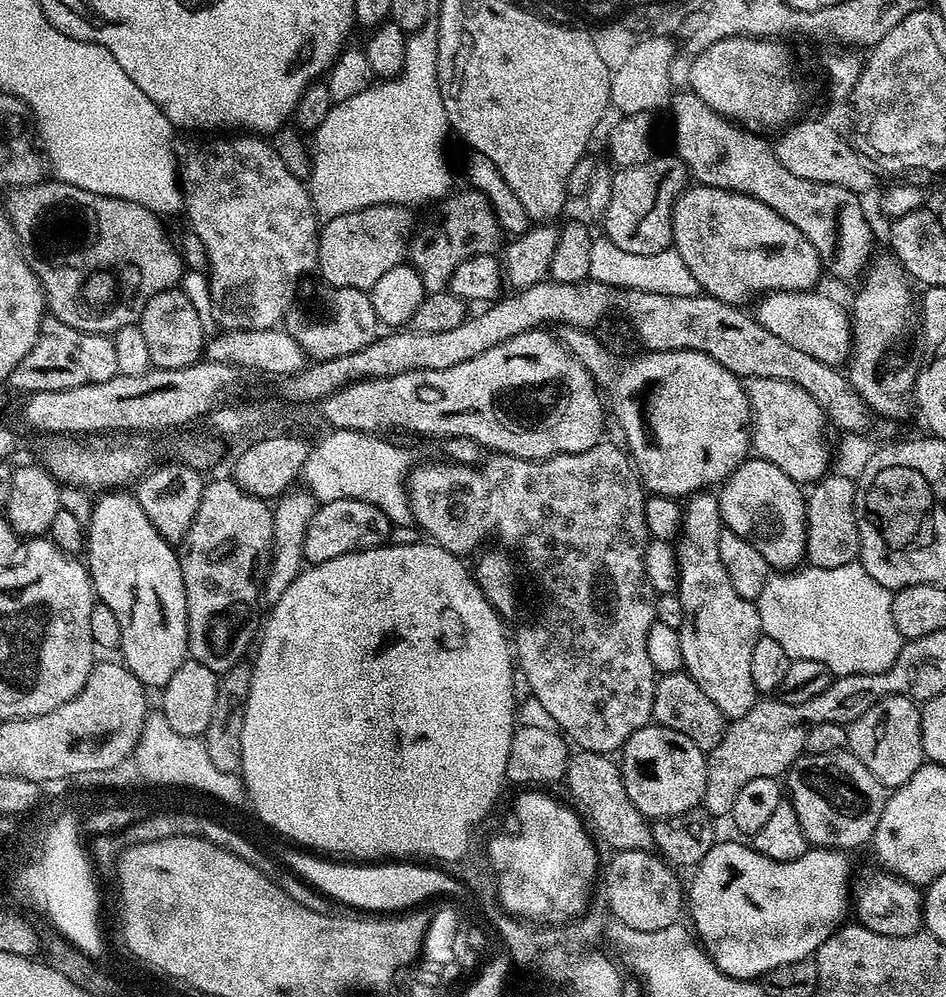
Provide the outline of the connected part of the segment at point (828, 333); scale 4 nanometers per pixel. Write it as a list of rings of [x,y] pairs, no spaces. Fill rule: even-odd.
[[[820,290],[806,292],[766,292],[755,301],[754,315],[756,320],[770,334],[778,334],[790,346],[810,354],[810,358],[818,358],[818,362],[826,362],[840,366],[852,354],[852,317],[849,309],[844,308],[836,300],[823,296]]]

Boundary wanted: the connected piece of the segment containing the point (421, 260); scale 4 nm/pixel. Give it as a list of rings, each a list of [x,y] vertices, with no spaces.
[[[453,191],[445,196],[433,207],[436,209],[432,216],[415,225],[409,239],[406,256],[418,278],[422,278],[425,293],[445,291],[454,270],[458,270],[458,266],[462,266],[466,258],[474,258],[478,254],[493,254],[501,247],[500,223],[490,202],[478,191],[467,191]]]

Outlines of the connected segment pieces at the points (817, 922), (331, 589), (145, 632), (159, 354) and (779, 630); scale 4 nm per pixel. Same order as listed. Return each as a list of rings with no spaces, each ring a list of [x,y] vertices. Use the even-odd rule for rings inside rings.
[[[723,840],[713,844],[710,854],[706,854],[706,858],[696,865],[696,877],[686,888],[686,912],[692,915],[691,927],[717,971],[735,980],[755,981],[765,972],[774,970],[774,966],[809,959],[818,946],[822,946],[822,942],[826,942],[826,938],[830,938],[830,934],[845,923],[844,915],[850,912],[848,875],[852,868],[843,851],[809,847],[802,858],[778,862],[774,858],[766,858],[751,843]]]
[[[421,542],[421,543],[419,543],[419,544],[416,544],[416,545],[392,545],[392,544],[389,544],[389,543],[387,543],[387,544],[385,544],[385,545],[384,545],[384,547],[382,547],[382,548],[371,548],[371,549],[370,549],[370,550],[362,550],[362,551],[361,551],[361,552],[351,552],[351,553],[350,553],[350,554],[342,554],[342,555],[341,555],[341,556],[339,556],[339,557],[338,557],[338,558],[330,558],[330,562],[322,562],[322,563],[321,563],[321,564],[313,564],[313,565],[311,565],[311,566],[308,566],[308,567],[305,567],[305,568],[304,568],[304,569],[303,569],[303,570],[301,570],[301,572],[300,572],[300,573],[299,573],[299,574],[298,574],[298,578],[294,578],[294,582],[290,582],[290,586],[289,586],[289,588],[288,588],[288,589],[287,589],[287,590],[286,590],[286,594],[282,594],[282,598],[278,598],[278,602],[277,602],[277,603],[276,603],[276,604],[273,604],[273,605],[271,605],[271,608],[270,608],[270,611],[269,611],[269,612],[272,612],[272,613],[270,613],[270,614],[269,614],[269,616],[268,616],[268,621],[266,621],[266,622],[265,622],[265,624],[264,624],[264,621],[263,621],[263,624],[262,624],[262,635],[261,635],[261,636],[260,636],[260,637],[259,637],[259,640],[258,640],[258,647],[257,647],[257,648],[256,648],[256,649],[255,649],[255,652],[256,652],[256,651],[257,651],[257,652],[256,652],[256,660],[255,660],[255,659],[253,659],[253,660],[252,660],[252,661],[251,661],[251,665],[252,665],[252,677],[251,677],[251,678],[250,678],[250,694],[249,694],[249,695],[248,695],[248,701],[247,701],[247,702],[246,702],[246,706],[245,706],[245,707],[244,707],[244,725],[243,725],[243,726],[242,726],[242,762],[241,762],[241,763],[240,763],[240,772],[241,772],[241,773],[242,773],[242,777],[243,777],[243,781],[244,781],[244,787],[245,787],[245,789],[246,789],[246,796],[247,796],[247,799],[248,799],[248,800],[249,800],[249,801],[250,801],[250,802],[251,802],[251,799],[252,799],[252,808],[253,808],[253,810],[254,810],[254,811],[256,811],[256,816],[257,816],[257,818],[258,818],[258,819],[260,819],[260,820],[261,820],[261,822],[262,822],[262,823],[264,823],[264,824],[265,824],[265,826],[266,826],[266,827],[268,827],[268,828],[273,828],[273,830],[274,830],[274,831],[276,831],[276,832],[277,832],[277,834],[278,834],[278,835],[280,835],[280,836],[285,836],[285,838],[286,838],[286,839],[288,839],[288,840],[293,840],[293,842],[291,842],[291,843],[292,843],[292,844],[293,844],[293,845],[296,845],[296,846],[303,846],[303,847],[304,847],[304,848],[305,848],[305,849],[308,849],[308,850],[315,850],[315,851],[316,851],[316,852],[317,852],[317,853],[320,853],[320,854],[334,854],[334,853],[330,853],[330,852],[337,852],[337,854],[338,854],[338,855],[340,855],[340,856],[337,856],[337,857],[340,857],[340,858],[351,858],[351,859],[352,859],[352,860],[353,860],[353,861],[356,861],[356,862],[376,862],[376,861],[379,861],[379,860],[380,860],[380,859],[381,859],[381,858],[422,858],[422,857],[418,857],[418,856],[424,856],[424,858],[423,858],[423,859],[424,859],[424,860],[425,860],[425,861],[428,861],[428,862],[432,862],[432,861],[433,861],[433,859],[434,859],[434,858],[435,858],[435,857],[436,857],[436,856],[452,856],[452,857],[454,857],[454,858],[455,858],[455,860],[459,860],[459,859],[461,859],[461,857],[463,857],[463,856],[464,856],[464,855],[465,855],[465,854],[463,854],[463,852],[464,852],[464,851],[466,851],[466,850],[467,850],[467,848],[468,848],[468,835],[470,835],[470,834],[471,834],[471,832],[472,832],[472,827],[474,827],[474,826],[475,826],[475,824],[476,824],[476,823],[478,823],[478,822],[479,822],[479,820],[480,820],[480,819],[482,819],[482,818],[483,818],[483,816],[484,816],[484,815],[486,815],[486,814],[487,814],[487,812],[488,812],[488,811],[490,811],[490,810],[491,810],[491,808],[492,808],[492,807],[494,807],[494,806],[495,806],[495,804],[496,804],[496,799],[498,799],[498,798],[499,798],[499,796],[500,796],[500,787],[502,787],[502,786],[503,786],[503,787],[505,787],[505,784],[506,784],[506,758],[510,758],[510,742],[511,742],[511,741],[512,741],[512,734],[513,734],[513,731],[514,731],[514,729],[515,729],[515,728],[516,728],[516,727],[517,727],[517,724],[518,724],[518,721],[516,721],[516,704],[518,704],[518,698],[517,698],[517,696],[516,696],[516,695],[515,695],[515,694],[514,694],[514,686],[513,686],[513,685],[512,685],[512,674],[513,674],[513,671],[514,671],[514,648],[513,648],[513,645],[512,645],[512,644],[511,644],[511,643],[510,643],[510,636],[509,636],[509,633],[508,633],[508,636],[507,636],[507,634],[506,634],[506,633],[504,633],[504,624],[505,624],[505,621],[504,621],[504,620],[503,620],[503,619],[502,619],[502,617],[501,617],[501,615],[500,615],[500,613],[499,613],[499,612],[497,612],[497,611],[496,611],[496,609],[495,609],[495,608],[493,608],[493,606],[492,606],[492,604],[491,604],[491,603],[490,603],[490,602],[489,602],[489,600],[487,600],[487,598],[486,598],[486,597],[484,597],[484,595],[483,595],[483,594],[482,594],[482,590],[481,590],[481,589],[480,589],[480,587],[479,587],[479,586],[477,586],[477,584],[476,584],[476,577],[475,577],[475,575],[473,575],[473,573],[472,573],[472,572],[471,572],[471,571],[470,571],[470,568],[469,568],[469,565],[468,565],[468,568],[467,568],[467,566],[466,566],[466,565],[464,565],[464,564],[467,564],[467,563],[465,563],[465,561],[464,561],[464,560],[463,560],[463,559],[461,559],[461,557],[458,557],[458,556],[455,556],[455,555],[454,555],[454,554],[450,554],[450,553],[449,553],[449,552],[447,552],[447,550],[446,550],[446,549],[444,549],[444,548],[440,548],[440,547],[438,547],[438,545],[436,545],[436,544],[433,544],[433,543],[431,543],[431,542]]]
[[[108,490],[103,494],[97,495],[95,498],[96,505],[92,508],[92,517],[86,520],[86,567],[89,576],[92,577],[92,590],[95,599],[101,604],[110,606],[110,610],[114,610],[114,615],[118,617],[118,626],[122,626],[122,642],[118,649],[119,655],[122,654],[122,663],[125,668],[130,670],[130,674],[134,674],[134,678],[138,678],[138,682],[144,685],[145,689],[155,690],[163,689],[166,682],[170,682],[170,678],[174,675],[174,670],[178,670],[178,666],[182,666],[184,660],[189,659],[188,651],[188,611],[186,610],[186,590],[182,582],[182,566],[177,549],[166,542],[166,538],[162,538],[162,534],[158,534],[158,530],[154,530],[154,526],[150,522],[150,518],[146,518],[146,510],[142,510],[142,506],[136,501],[135,495],[128,490]]]
[[[175,286],[157,292],[146,302],[138,321],[139,328],[140,336],[144,339],[144,348],[152,359],[150,362],[152,368],[185,368],[197,363],[203,357],[200,355],[204,352],[204,339],[206,339],[204,327],[202,322],[198,322],[198,310],[190,306],[190,298],[186,298],[186,294],[181,292],[179,287]]]
[[[858,562],[855,564],[847,564],[846,566],[834,566],[834,570],[804,566],[799,570],[784,570],[779,574],[769,575],[766,587],[762,589],[762,594],[754,603],[758,610],[760,630],[763,635],[774,638],[774,642],[778,642],[778,646],[782,646],[782,650],[786,650],[786,654],[792,661],[809,660],[810,662],[822,662],[822,666],[826,666],[832,671],[833,677],[884,672],[896,661],[902,647],[902,638],[894,626],[894,614],[890,614],[892,592],[886,586],[874,582],[874,578],[870,578],[870,574],[866,574],[866,570]]]

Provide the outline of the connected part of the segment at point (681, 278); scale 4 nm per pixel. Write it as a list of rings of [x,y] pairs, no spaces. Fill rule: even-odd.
[[[604,234],[597,235],[590,246],[590,277],[617,290],[638,290],[650,294],[670,294],[674,298],[690,298],[701,295],[698,278],[690,274],[682,254],[670,247],[658,254],[630,254],[622,250]]]

